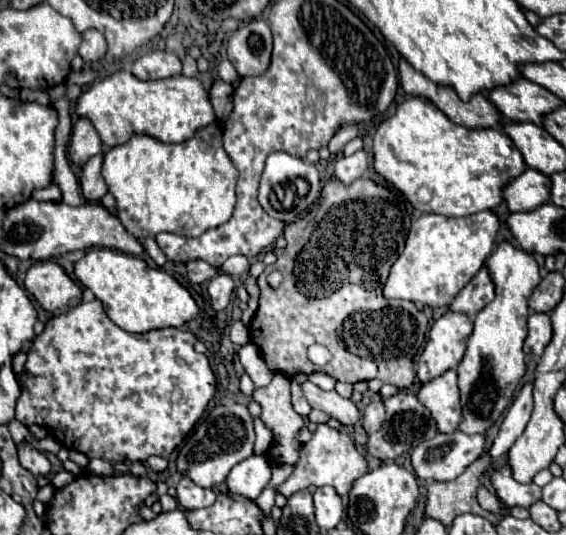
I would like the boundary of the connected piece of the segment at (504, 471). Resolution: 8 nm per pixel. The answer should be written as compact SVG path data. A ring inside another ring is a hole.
M507 465L497 467L491 475L491 483L499 495L499 499L507 507L529 507L541 497L541 489L535 483L521 485L511 477L511 471Z

